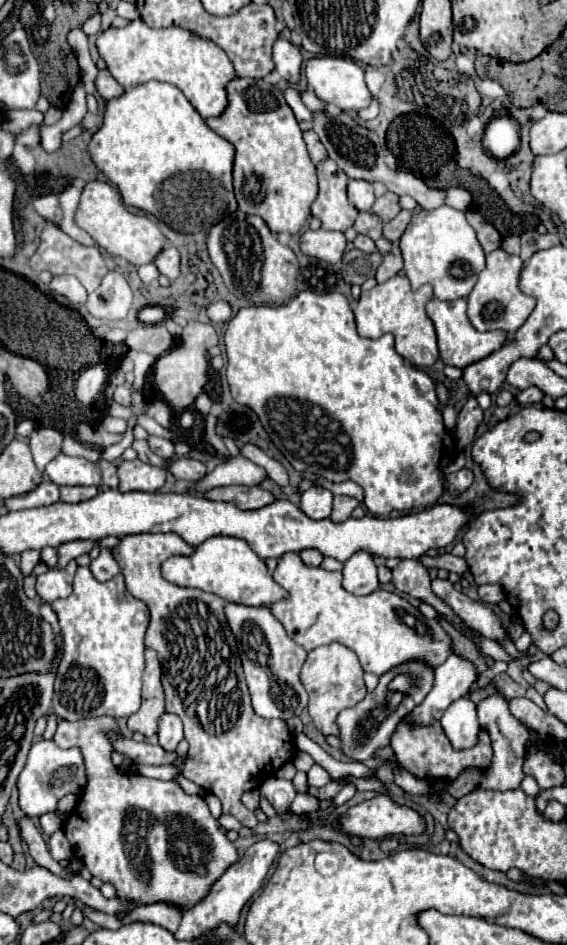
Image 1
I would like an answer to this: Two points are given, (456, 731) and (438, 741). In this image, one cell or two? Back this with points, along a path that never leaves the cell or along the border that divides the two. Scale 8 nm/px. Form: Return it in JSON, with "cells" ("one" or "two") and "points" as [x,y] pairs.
{"cells":"two","points":[[440,722],[453,747],[457,749],[466,749],[477,743],[478,732],[482,728]]}

